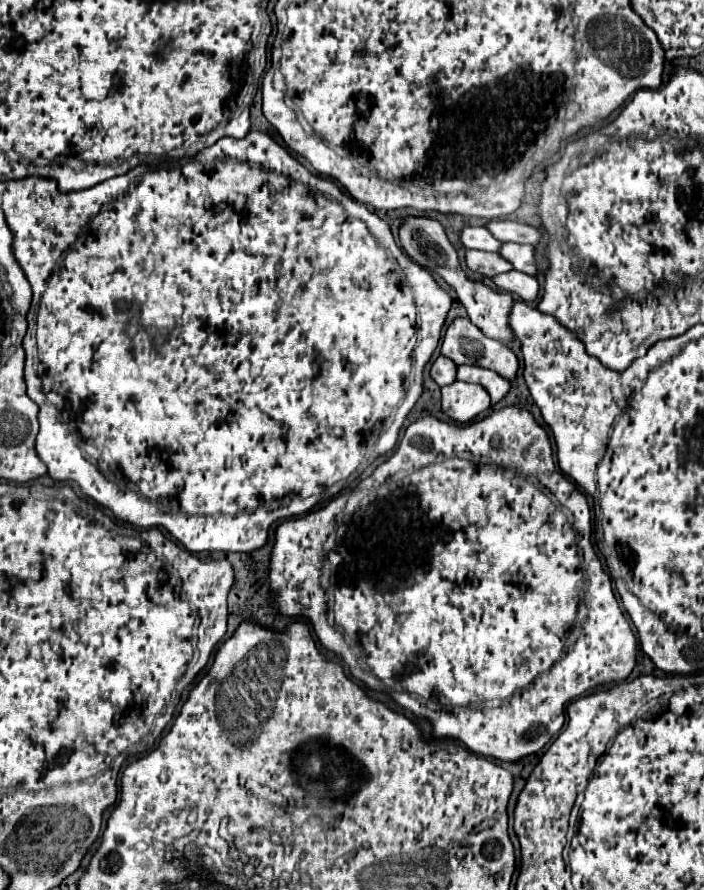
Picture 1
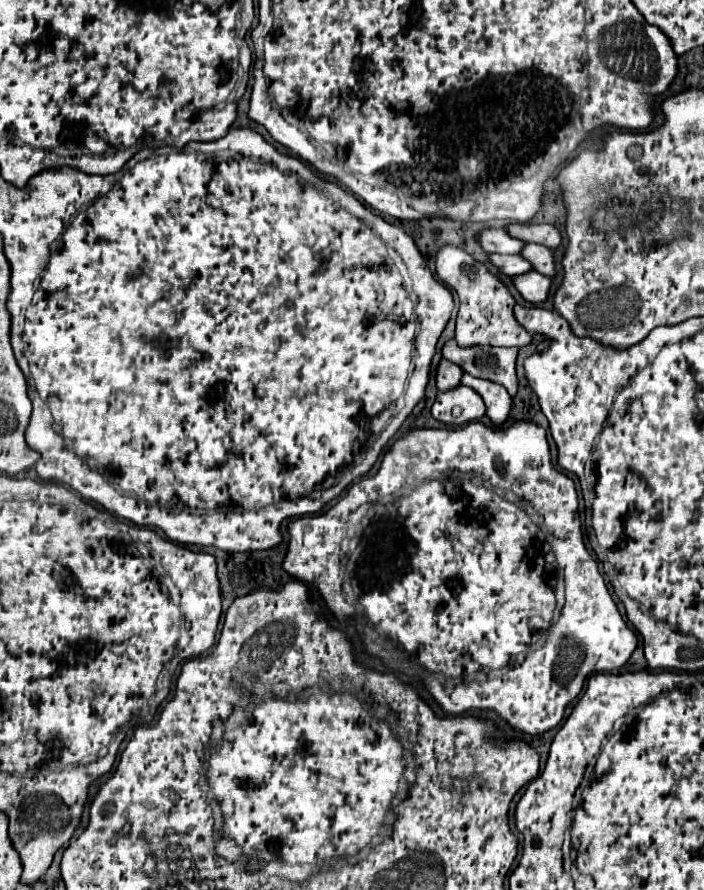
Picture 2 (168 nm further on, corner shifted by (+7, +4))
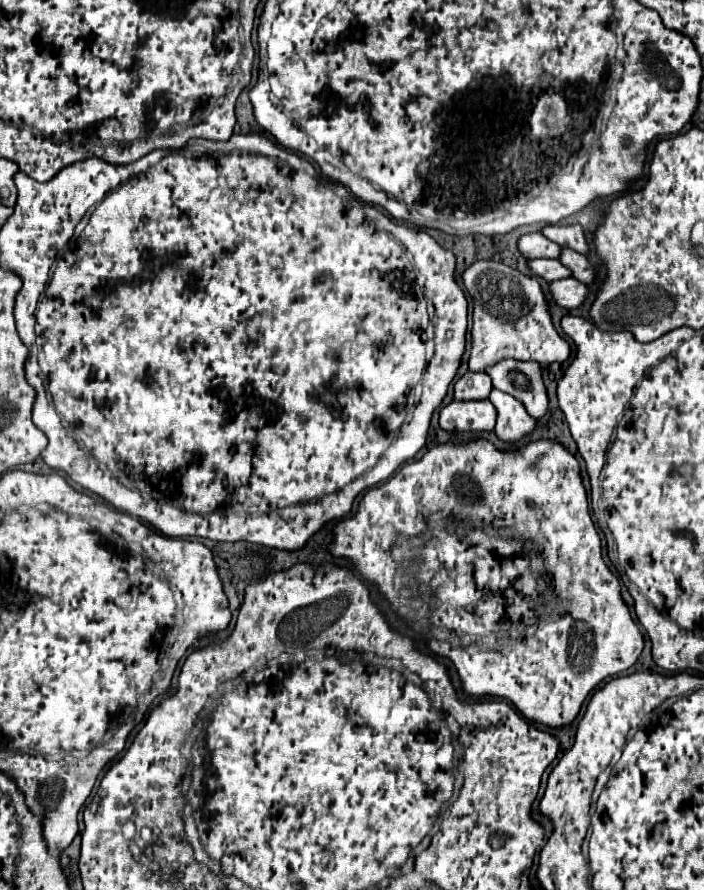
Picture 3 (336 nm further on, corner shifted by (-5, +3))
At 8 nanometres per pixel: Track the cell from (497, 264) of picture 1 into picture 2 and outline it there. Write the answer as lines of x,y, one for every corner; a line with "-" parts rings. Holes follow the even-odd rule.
490,253
488,255
488,261
498,267
504,275
512,277
512,275
520,275
520,273
526,273
530,271
530,263
518,255
498,255
498,253

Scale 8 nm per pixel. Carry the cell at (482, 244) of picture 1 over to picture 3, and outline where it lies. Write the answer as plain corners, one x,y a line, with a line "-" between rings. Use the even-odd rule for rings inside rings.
540,232
522,236
518,240
518,248
520,248
522,256
526,256
528,260
532,260
532,258
560,258
560,252
562,252
562,246
548,240

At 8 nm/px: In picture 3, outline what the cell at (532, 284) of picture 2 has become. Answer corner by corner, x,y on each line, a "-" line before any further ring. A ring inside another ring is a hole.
566,278
566,280
556,280
550,284
550,290
552,290
552,298
554,302
558,302
560,306
564,308
580,308
586,298
588,298
588,292
590,288
582,282
578,282
576,278

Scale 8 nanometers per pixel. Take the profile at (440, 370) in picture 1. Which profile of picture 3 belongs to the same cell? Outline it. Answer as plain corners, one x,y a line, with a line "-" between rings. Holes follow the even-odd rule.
466,372
454,386
456,400
486,400
490,396
492,382
484,372

